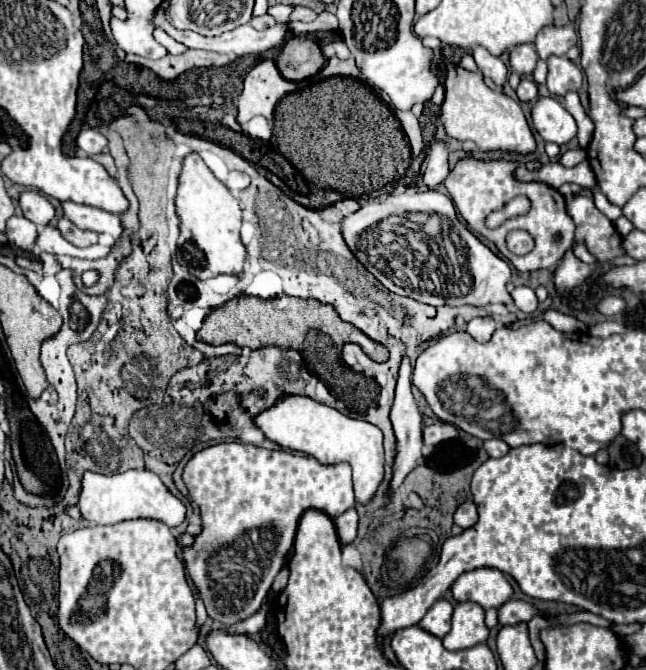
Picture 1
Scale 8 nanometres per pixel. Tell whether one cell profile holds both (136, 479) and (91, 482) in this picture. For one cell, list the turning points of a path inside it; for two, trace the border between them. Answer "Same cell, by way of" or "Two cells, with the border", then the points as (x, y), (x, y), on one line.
Same cell, by way of (114, 484)

